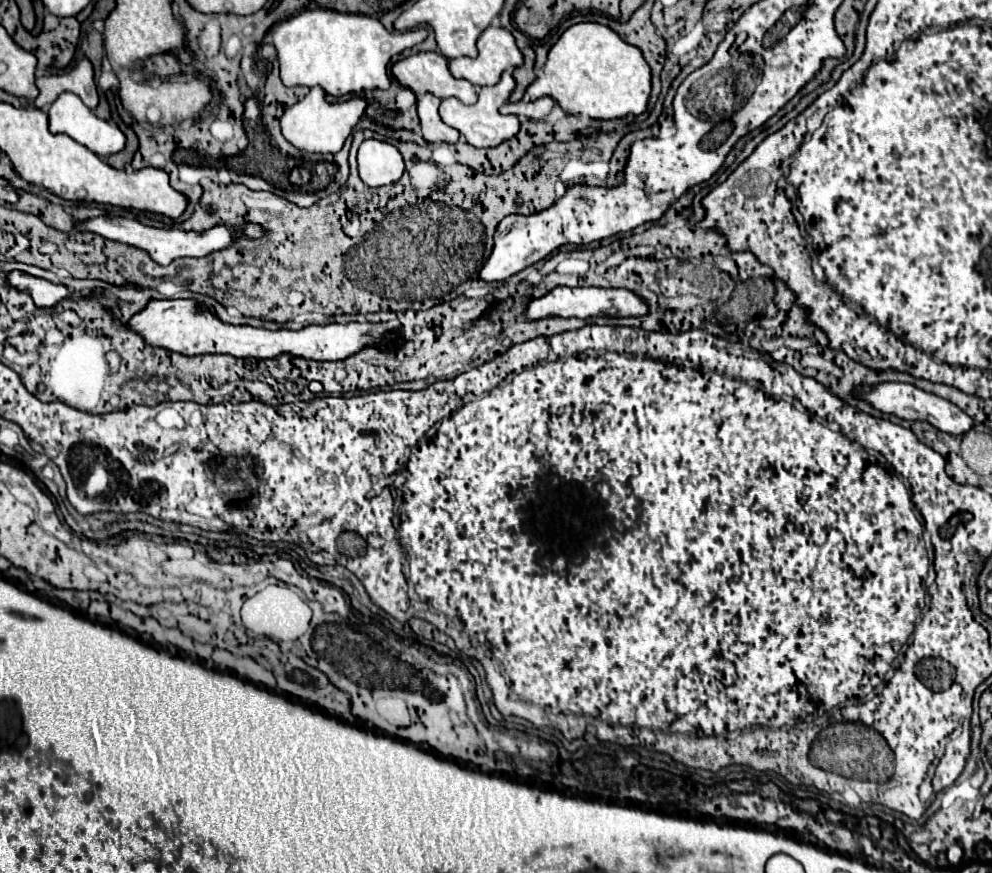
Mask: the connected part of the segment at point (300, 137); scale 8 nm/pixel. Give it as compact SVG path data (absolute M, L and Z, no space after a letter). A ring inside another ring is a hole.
M319 86L311 88L311 92L297 104L293 104L285 114L281 116L281 130L285 138L303 152L321 152L321 154L337 154L341 146L345 144L347 136L351 134L353 126L359 122L367 106L365 98L349 98L345 102L329 104L325 100L325 94Z

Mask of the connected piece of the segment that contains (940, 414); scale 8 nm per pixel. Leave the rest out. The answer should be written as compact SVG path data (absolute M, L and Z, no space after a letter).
M879 382L879 384L859 384L853 388L853 396L859 400L869 402L873 408L885 412L885 414L895 414L903 420L925 420L929 424L933 424L935 428L939 428L941 432L947 434L965 434L969 432L969 428L973 428L973 420L957 406L953 406L953 402L939 398L931 392L919 390L917 386L911 384L903 384L903 382Z

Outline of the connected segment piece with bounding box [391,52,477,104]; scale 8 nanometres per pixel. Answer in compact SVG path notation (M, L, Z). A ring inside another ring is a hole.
M419 52L393 64L393 76L417 96L431 92L437 98L457 98L463 104L477 102L477 90L469 80L457 80L439 52Z

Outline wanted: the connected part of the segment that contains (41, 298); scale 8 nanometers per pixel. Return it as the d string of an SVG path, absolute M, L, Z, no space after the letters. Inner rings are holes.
M19 270L9 274L9 284L19 288L19 290L29 292L33 296L33 302L39 308L51 308L51 306L55 306L57 302L61 302L63 298L69 296L69 290L65 286L53 284L49 280L41 280L41 278L29 276L29 274L23 274Z

